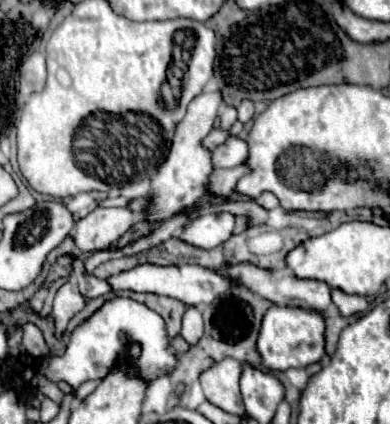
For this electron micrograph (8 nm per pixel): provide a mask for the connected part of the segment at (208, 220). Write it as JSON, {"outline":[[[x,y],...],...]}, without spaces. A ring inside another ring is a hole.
{"outline":[[[205,213],[191,225],[185,225],[179,237],[195,247],[213,249],[233,235],[233,227],[235,217],[231,213]]]}

